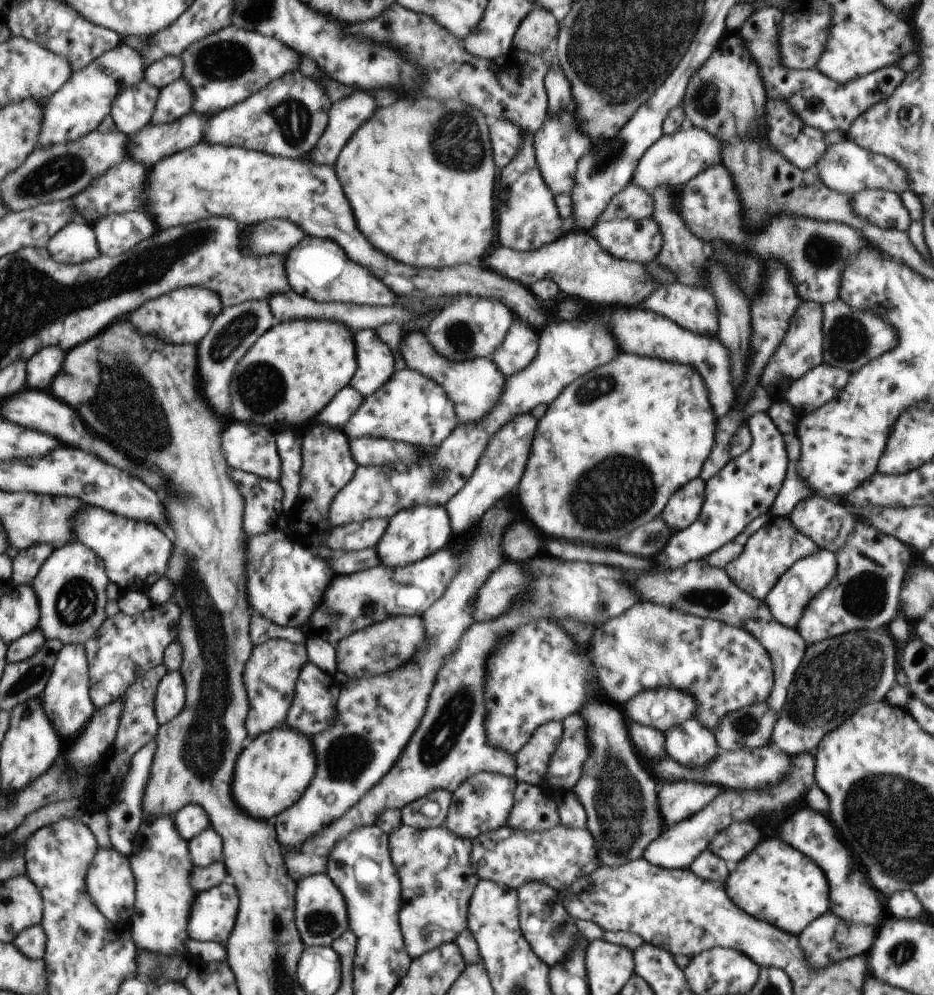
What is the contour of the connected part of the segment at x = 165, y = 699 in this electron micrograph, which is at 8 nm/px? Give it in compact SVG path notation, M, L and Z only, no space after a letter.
M179 670L169 671L157 688L156 715L158 724L169 723L185 707L185 679Z

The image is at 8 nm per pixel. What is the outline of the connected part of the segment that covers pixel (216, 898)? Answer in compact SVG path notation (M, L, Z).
M222 882L208 892L198 894L198 904L193 904L194 920L190 918L188 934L194 940L212 940L225 945L240 914L238 890L230 882Z

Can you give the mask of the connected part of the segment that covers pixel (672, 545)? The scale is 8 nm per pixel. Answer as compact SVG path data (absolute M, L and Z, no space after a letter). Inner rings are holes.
M768 413L749 416L747 425L753 438L750 448L730 459L717 475L705 482L705 501L700 516L688 528L673 533L667 545L654 556L658 569L677 569L690 561L702 561L744 532L754 518L770 513L787 475L789 460L785 440Z

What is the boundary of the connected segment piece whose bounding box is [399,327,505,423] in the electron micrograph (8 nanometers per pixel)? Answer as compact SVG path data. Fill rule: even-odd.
M410 327L409 333L403 336L400 354L408 369L414 369L439 384L454 403L459 422L478 423L484 416L493 411L505 389L505 376L489 357L478 357L472 360L451 361L442 355L428 342L425 333Z

